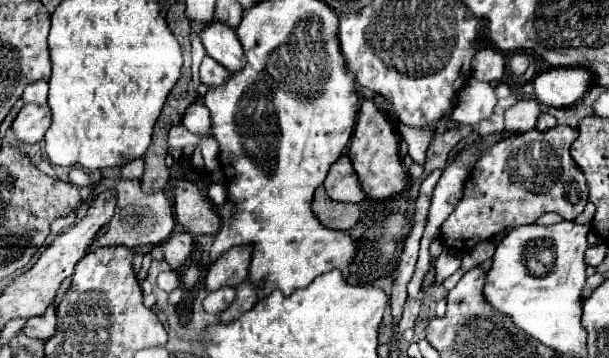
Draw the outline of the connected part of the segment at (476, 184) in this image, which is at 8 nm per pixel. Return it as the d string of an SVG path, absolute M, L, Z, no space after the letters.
M556 126L546 132L530 130L526 134L512 134L492 146L474 166L470 178L464 184L464 194L458 208L446 218L440 230L440 238L448 248L470 252L478 242L490 240L502 228L516 228L522 224L534 224L542 214L556 212L564 220L574 220L588 204L588 188L582 170L570 156L570 146L578 138L578 132L570 126Z

